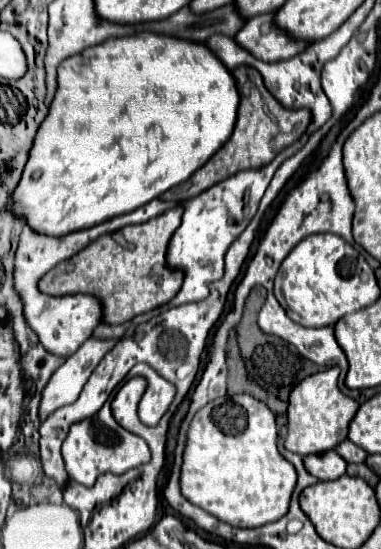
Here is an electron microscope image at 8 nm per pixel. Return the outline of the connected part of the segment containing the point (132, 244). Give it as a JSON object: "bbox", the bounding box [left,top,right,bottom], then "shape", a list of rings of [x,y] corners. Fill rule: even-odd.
{"bbox":[39,206,183,324],"shape":[[[175,206],[145,224],[121,228],[113,234],[99,236],[73,258],[49,270],[39,288],[51,296],[95,294],[103,302],[103,322],[123,324],[131,318],[167,304],[183,284],[183,272],[167,266],[167,246],[175,228],[179,228],[183,206]]]}

